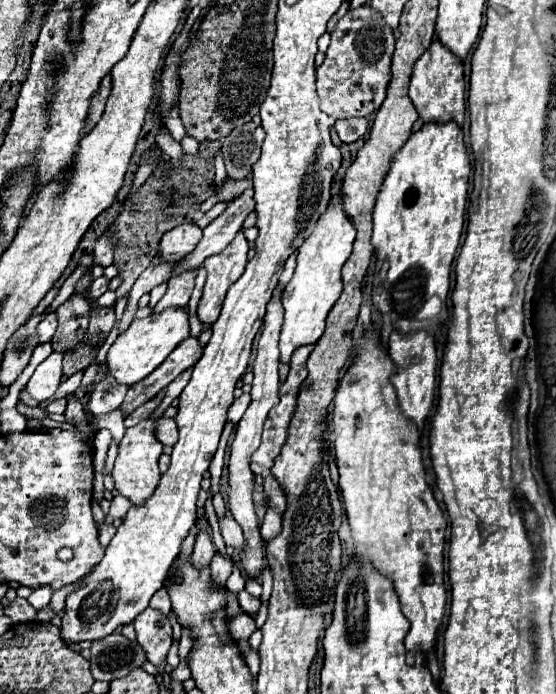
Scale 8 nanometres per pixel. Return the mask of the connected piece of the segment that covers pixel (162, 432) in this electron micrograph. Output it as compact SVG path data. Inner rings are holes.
M159 418L155 434L157 434L157 438L159 438L159 442L163 446L175 446L177 432L179 432L179 428L177 428L177 424L175 424L173 418Z

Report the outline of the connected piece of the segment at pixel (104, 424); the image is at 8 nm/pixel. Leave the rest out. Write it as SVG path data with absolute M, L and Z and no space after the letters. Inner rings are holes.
M113 410L109 414L94 415L92 423L89 425L91 429L109 428L109 432L113 434L113 440L119 442L125 434L125 426L123 426L123 416L121 410Z

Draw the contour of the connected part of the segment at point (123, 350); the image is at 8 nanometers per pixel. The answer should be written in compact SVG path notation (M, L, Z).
M167 308L153 312L141 320L133 320L131 326L121 332L107 354L107 370L121 384L135 384L149 376L185 338L189 338L189 314L187 308Z

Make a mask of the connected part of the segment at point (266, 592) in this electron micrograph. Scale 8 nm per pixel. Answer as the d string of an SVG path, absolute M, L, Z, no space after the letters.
M263 568L261 572L261 584L263 584L263 594L261 594L261 600L267 600L271 596L271 582L273 582L273 574L271 574L271 568Z

